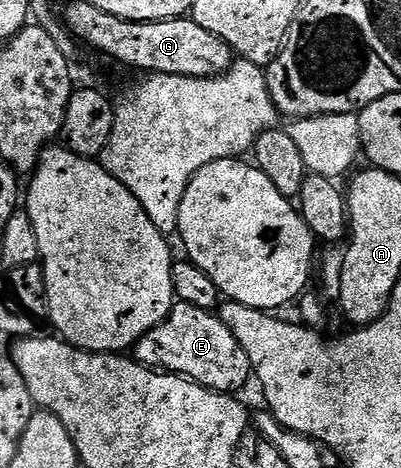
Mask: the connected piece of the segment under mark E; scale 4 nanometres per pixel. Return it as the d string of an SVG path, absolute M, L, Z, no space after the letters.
M181 301L174 305L170 315L161 324L152 328L152 332L148 332L132 347L132 357L141 366L149 366L152 370L160 370L167 374L181 374L182 377L191 378L193 382L220 394L238 392L238 389L252 378L248 352L240 348L236 336L232 336L229 328L218 319L217 313L201 310Z

